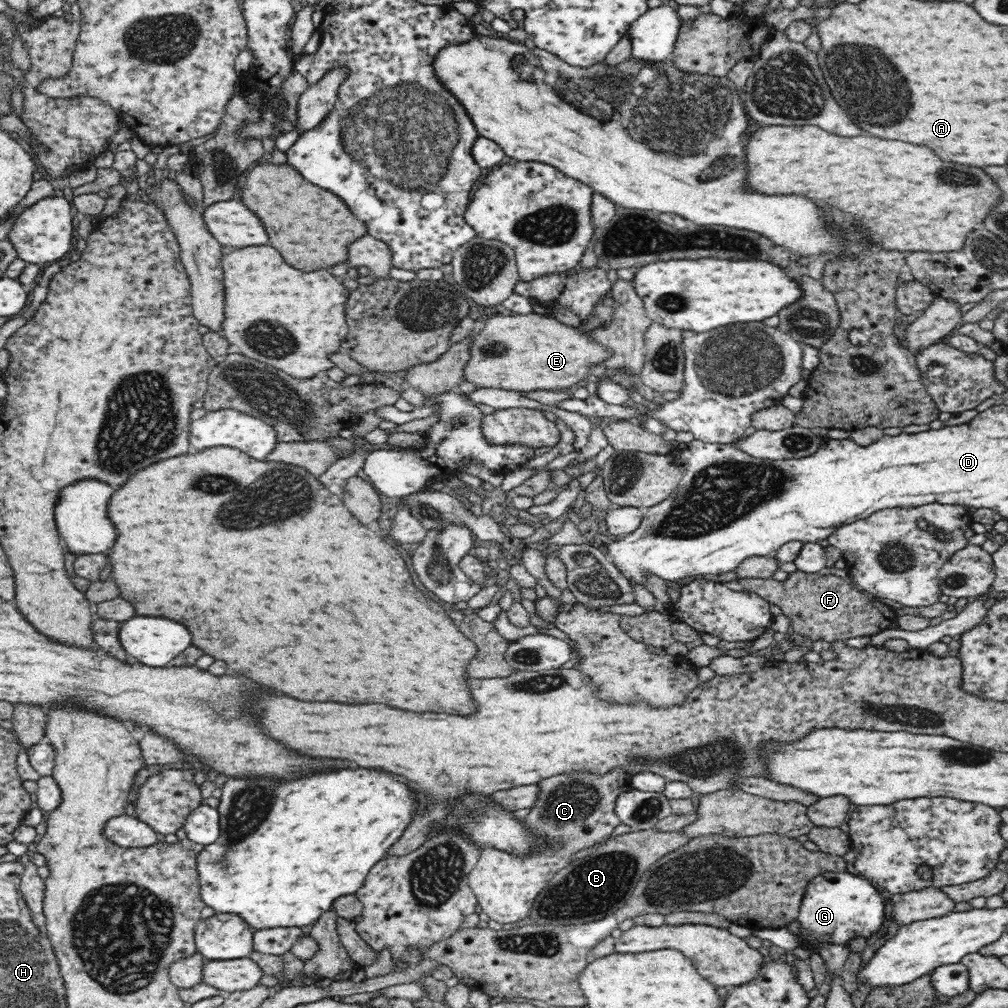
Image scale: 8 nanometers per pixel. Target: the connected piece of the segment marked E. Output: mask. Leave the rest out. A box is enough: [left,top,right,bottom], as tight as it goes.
[463,314,609,392]

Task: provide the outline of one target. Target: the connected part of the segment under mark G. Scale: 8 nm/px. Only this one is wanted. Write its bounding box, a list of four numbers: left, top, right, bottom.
[798,871,884,948]

